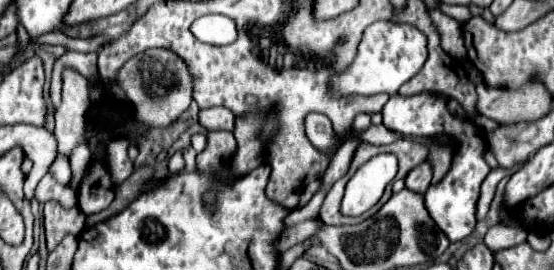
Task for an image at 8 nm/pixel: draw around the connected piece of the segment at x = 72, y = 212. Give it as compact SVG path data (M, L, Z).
M47 201L43 210L46 243L49 253L62 241L65 235L71 233L78 236L85 229L86 215L79 207L63 209L57 201Z

